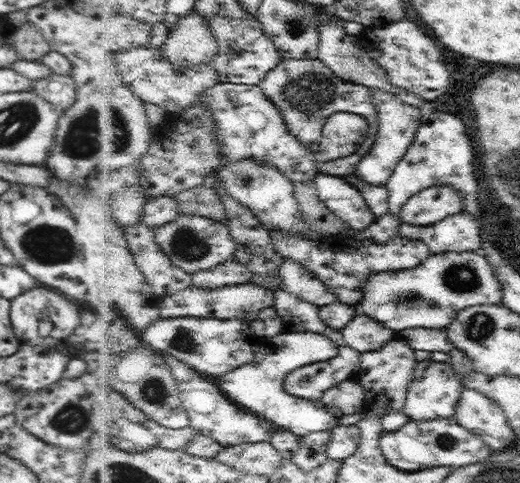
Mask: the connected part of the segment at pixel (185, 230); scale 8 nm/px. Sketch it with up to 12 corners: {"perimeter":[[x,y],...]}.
{"perimeter":[[181,214],[158,243],[193,275],[237,255],[230,227]]}

